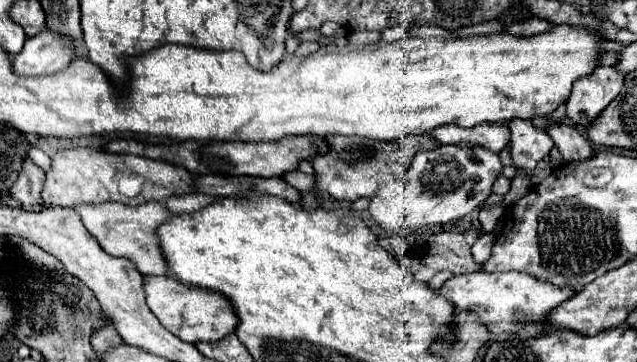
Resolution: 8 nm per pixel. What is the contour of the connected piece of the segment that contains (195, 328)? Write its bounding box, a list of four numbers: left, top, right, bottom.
[144,275,236,343]

